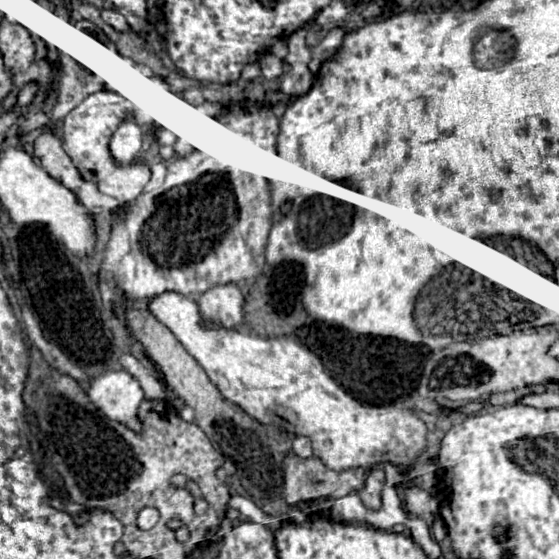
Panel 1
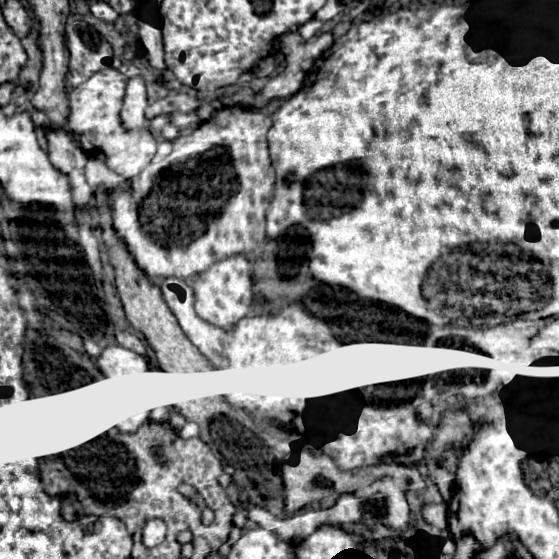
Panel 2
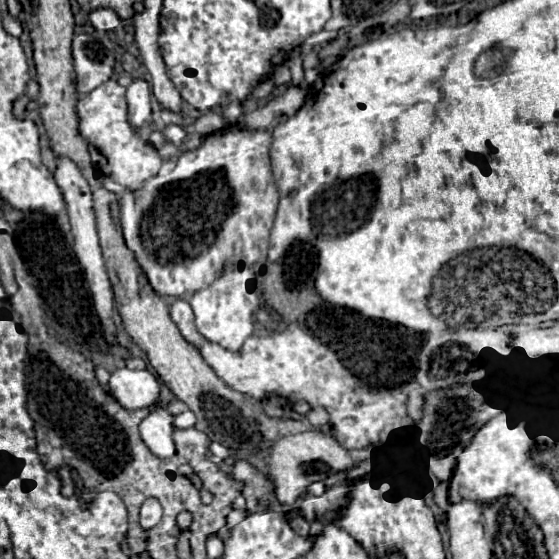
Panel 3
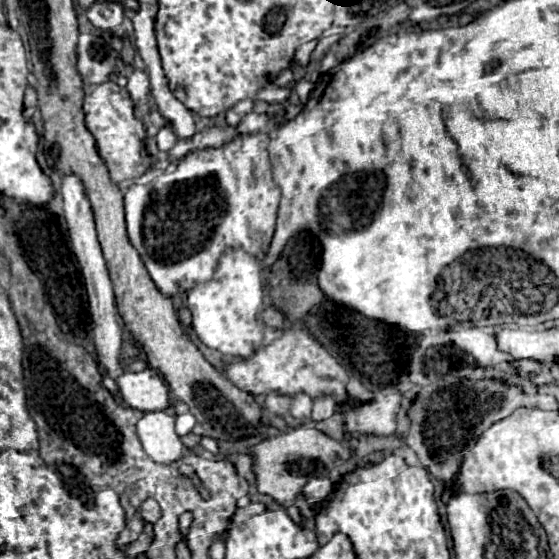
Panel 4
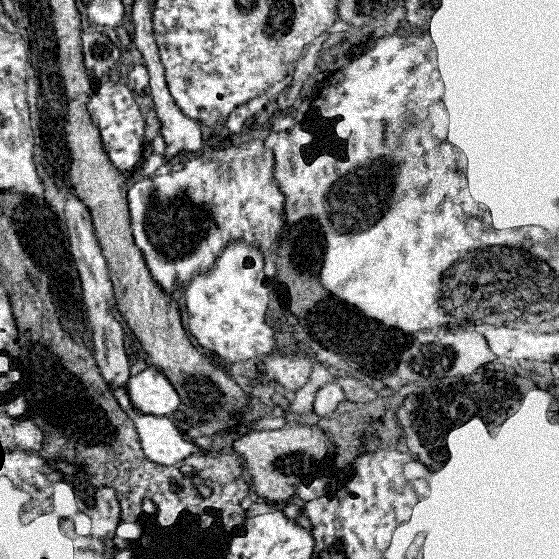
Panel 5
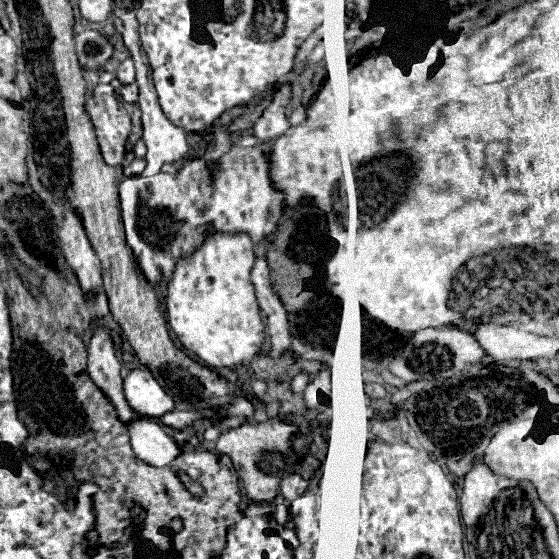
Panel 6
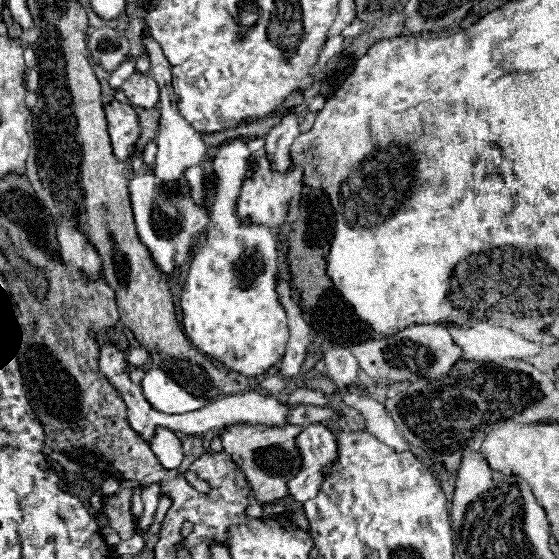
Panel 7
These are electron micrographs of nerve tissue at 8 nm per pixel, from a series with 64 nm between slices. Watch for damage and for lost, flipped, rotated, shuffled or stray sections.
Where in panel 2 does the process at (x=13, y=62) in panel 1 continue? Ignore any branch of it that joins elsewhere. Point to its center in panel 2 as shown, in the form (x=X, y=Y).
(x=15, y=16)

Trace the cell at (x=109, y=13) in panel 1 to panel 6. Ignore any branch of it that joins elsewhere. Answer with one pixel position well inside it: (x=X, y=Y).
(x=95, y=1)

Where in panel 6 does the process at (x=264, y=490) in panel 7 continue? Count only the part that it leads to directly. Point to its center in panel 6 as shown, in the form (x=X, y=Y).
(x=262, y=455)

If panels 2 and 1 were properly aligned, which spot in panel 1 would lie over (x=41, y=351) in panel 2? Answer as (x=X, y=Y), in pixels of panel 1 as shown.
(x=40, y=386)

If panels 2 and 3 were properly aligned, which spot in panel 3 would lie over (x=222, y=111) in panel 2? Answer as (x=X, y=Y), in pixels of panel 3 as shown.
(x=224, y=123)

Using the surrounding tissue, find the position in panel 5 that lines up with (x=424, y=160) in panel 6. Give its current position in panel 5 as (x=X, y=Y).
(x=416, y=160)

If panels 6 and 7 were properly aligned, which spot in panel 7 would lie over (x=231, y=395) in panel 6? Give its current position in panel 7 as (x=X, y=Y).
(x=245, y=395)

